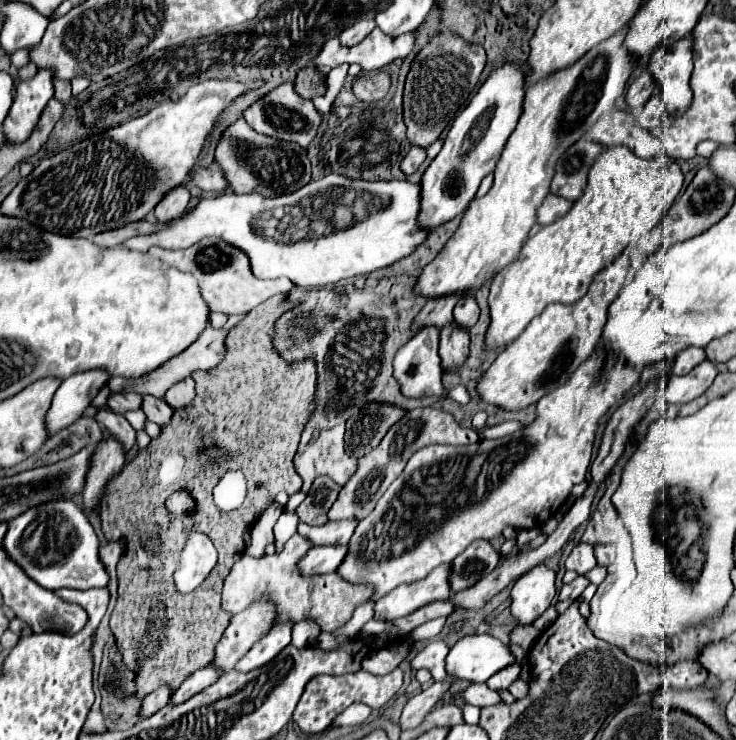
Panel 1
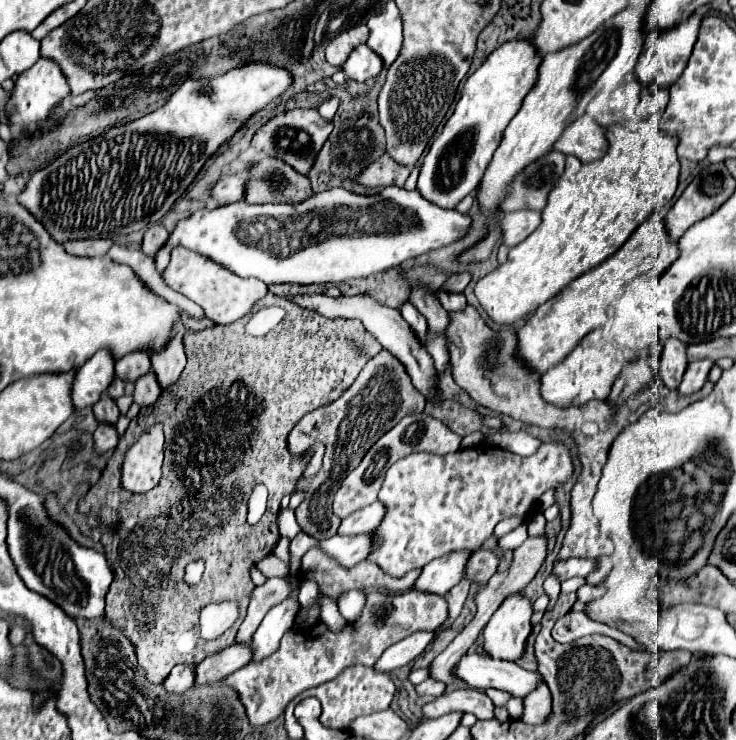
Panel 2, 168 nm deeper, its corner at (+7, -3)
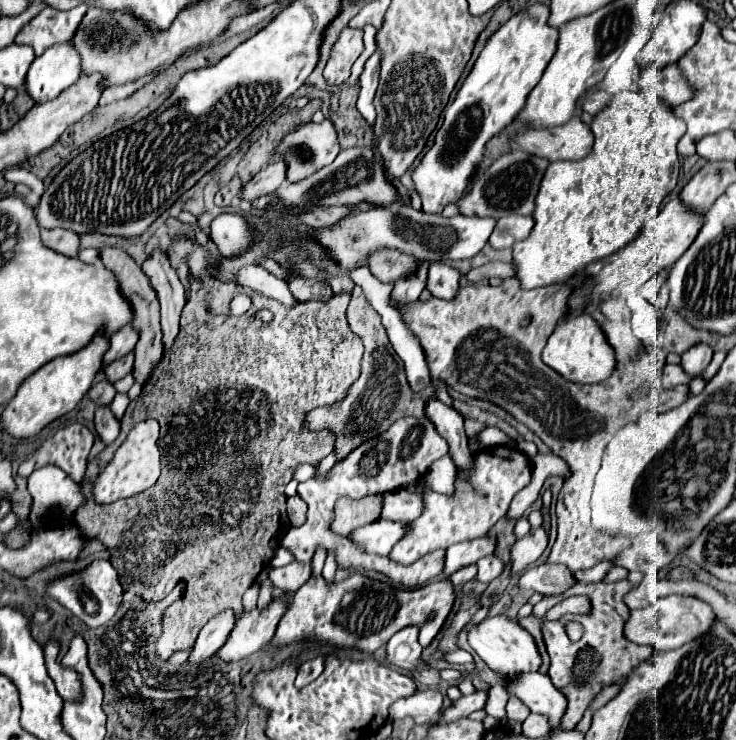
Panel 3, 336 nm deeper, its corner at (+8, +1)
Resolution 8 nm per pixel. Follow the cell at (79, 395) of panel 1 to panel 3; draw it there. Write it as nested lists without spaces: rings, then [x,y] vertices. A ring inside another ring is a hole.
[[[126,324],[120,330],[112,332],[110,348],[104,356],[104,366],[110,364],[110,360],[116,360],[118,356],[126,356],[126,352],[132,352],[136,342],[138,342],[138,330],[134,330],[132,324]]]

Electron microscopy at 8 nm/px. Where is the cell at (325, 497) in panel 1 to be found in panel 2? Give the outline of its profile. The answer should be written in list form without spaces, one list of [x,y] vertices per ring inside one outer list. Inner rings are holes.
[[[381,350],[365,364],[353,386],[343,396],[339,396],[335,402],[327,406],[321,406],[306,414],[295,425],[287,438],[292,455],[297,457],[303,455],[317,440],[323,440],[327,446],[321,472],[313,478],[301,476],[296,483],[296,490],[305,494],[305,500],[295,510],[297,524],[301,526],[303,532],[319,540],[337,534],[337,526],[341,520],[331,512],[331,496],[337,492],[343,476],[347,476],[351,468],[357,468],[367,450],[385,432],[389,432],[403,416],[423,412],[425,402],[427,402],[425,396],[417,392],[417,388],[411,384],[403,364],[391,352]]]

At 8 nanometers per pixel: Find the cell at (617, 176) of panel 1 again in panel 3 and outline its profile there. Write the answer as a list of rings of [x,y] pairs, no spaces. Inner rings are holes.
[[[624,90],[614,94],[610,104],[594,116],[590,130],[594,134],[594,148],[586,158],[576,162],[550,162],[536,196],[532,214],[536,222],[534,230],[526,240],[512,246],[516,276],[526,290],[564,282],[584,272],[590,262],[610,256],[630,244],[638,236],[648,208],[652,204],[662,204],[676,186],[680,170],[676,144],[684,136],[686,124],[674,116],[672,108],[666,106],[654,90]]]

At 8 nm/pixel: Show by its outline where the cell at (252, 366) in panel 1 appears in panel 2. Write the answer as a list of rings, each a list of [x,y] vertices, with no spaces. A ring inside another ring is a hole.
[[[267,294],[263,300],[259,300],[259,308],[267,306],[281,306],[285,310],[285,318],[265,336],[249,336],[245,332],[251,314],[231,324],[185,334],[183,342],[187,352],[187,366],[179,384],[173,384],[167,392],[161,392],[161,398],[151,408],[141,408],[139,416],[131,420],[125,436],[119,438],[119,444],[109,458],[99,482],[79,502],[79,510],[87,512],[89,518],[99,516],[101,522],[107,524],[117,522],[113,532],[101,534],[105,558],[109,560],[109,566],[115,574],[107,592],[105,620],[131,640],[139,666],[145,670],[145,678],[151,684],[161,684],[173,666],[187,664],[195,668],[207,656],[217,654],[235,642],[235,632],[243,622],[249,594],[255,588],[249,578],[249,566],[265,558],[279,540],[277,512],[281,498],[285,494],[293,494],[295,482],[307,466],[305,456],[297,462],[291,458],[287,450],[287,434],[307,412],[337,400],[355,382],[365,362],[381,350],[381,344],[363,328],[361,320],[325,318],[315,310],[301,308],[275,294]],[[153,424],[163,424],[165,430],[163,476],[159,484],[149,492],[133,494],[121,486],[123,458],[131,444],[135,444],[137,438]],[[255,482],[263,482],[267,486],[269,502],[263,518],[251,526],[247,524],[247,500]],[[195,558],[205,560],[205,574],[199,586],[187,590],[181,576],[185,564]],[[227,600],[239,604],[239,618],[219,638],[201,640],[201,608],[209,602]]]

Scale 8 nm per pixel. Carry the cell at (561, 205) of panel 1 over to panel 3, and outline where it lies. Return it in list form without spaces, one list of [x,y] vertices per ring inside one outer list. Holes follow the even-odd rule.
[[[504,216],[498,220],[490,244],[492,248],[510,248],[514,242],[524,240],[532,232],[532,226],[532,216]]]

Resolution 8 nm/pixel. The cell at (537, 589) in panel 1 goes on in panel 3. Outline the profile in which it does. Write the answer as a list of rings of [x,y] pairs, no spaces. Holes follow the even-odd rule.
[[[490,616],[484,622],[480,622],[478,626],[474,626],[468,632],[468,642],[470,642],[472,650],[488,664],[488,668],[502,682],[518,676],[518,674],[524,674],[524,672],[536,672],[542,664],[534,638],[522,626],[518,626],[518,622],[508,620],[506,616]]]

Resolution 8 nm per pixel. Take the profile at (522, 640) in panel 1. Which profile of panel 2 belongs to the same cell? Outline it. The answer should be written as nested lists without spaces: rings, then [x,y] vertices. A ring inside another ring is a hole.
[[[527,642],[527,646],[525,646],[525,652],[515,660],[521,668],[525,668],[525,670],[535,670],[535,656],[533,656],[533,644],[531,642]]]

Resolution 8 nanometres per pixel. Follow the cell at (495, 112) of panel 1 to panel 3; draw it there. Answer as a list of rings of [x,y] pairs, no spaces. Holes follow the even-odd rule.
[[[532,4],[506,20],[488,38],[470,76],[458,90],[456,100],[446,110],[434,146],[412,172],[424,212],[442,212],[446,204],[458,200],[458,196],[466,192],[470,176],[482,160],[484,144],[504,130],[524,108],[526,96],[538,84],[546,64],[556,52],[558,30],[548,24],[548,16],[550,8],[546,4]]]

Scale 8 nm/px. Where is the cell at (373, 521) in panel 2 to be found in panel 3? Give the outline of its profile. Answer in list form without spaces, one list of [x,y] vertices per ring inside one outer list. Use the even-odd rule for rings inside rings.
[[[406,490],[388,492],[388,494],[384,494],[384,500],[386,500],[386,508],[382,510],[382,518],[386,518],[386,520],[412,522],[424,510],[422,496],[406,492]]]

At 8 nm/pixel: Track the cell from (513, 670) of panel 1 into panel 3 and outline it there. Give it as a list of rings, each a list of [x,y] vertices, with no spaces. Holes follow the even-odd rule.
[[[492,686],[490,696],[486,702],[486,712],[494,716],[496,720],[502,720],[506,716],[506,702],[508,702],[508,692],[504,686]]]

